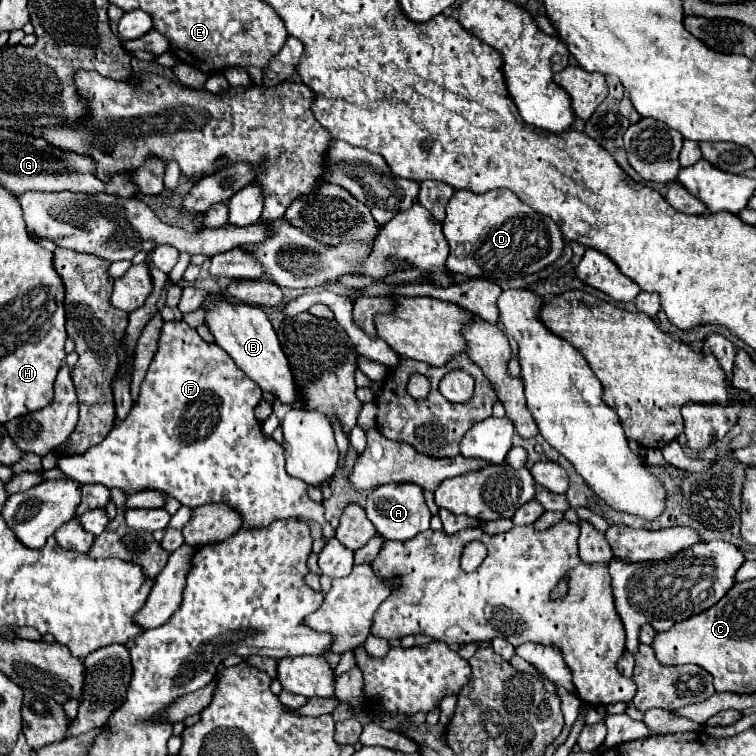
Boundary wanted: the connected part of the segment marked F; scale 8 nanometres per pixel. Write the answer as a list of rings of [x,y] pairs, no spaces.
[[[163,321],[157,351],[141,383],[139,401],[133,405],[129,417],[119,429],[112,430],[103,443],[91,447],[91,451],[83,455],[61,457],[57,467],[79,483],[101,483],[109,489],[119,487],[127,493],[143,489],[165,491],[191,509],[205,503],[227,503],[239,511],[243,519],[241,527],[249,531],[269,527],[279,519],[315,521],[323,525],[323,505],[309,499],[307,483],[287,475],[283,447],[263,435],[261,423],[253,415],[261,397],[263,391],[257,383],[251,383],[217,343],[203,341],[185,321]]]

